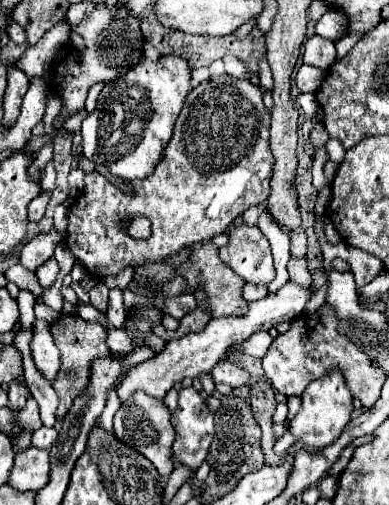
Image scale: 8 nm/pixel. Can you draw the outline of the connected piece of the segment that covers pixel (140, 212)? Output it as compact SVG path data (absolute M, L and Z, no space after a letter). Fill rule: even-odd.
M229 75L199 83L191 95L187 95L187 103L165 149L165 157L155 171L145 179L123 181L133 189L133 193L119 189L97 171L85 175L85 189L67 211L67 233L63 243L67 243L69 251L79 259L83 257L83 265L95 269L95 275L117 275L125 267L165 261L167 257L177 255L183 247L193 247L195 243L203 243L219 233L225 233L245 209L263 203L269 197L273 155L269 149L269 111L263 107L261 97L261 89L251 81ZM135 217L147 217L153 223L153 235L149 239L133 239L125 231L123 223L129 223Z

